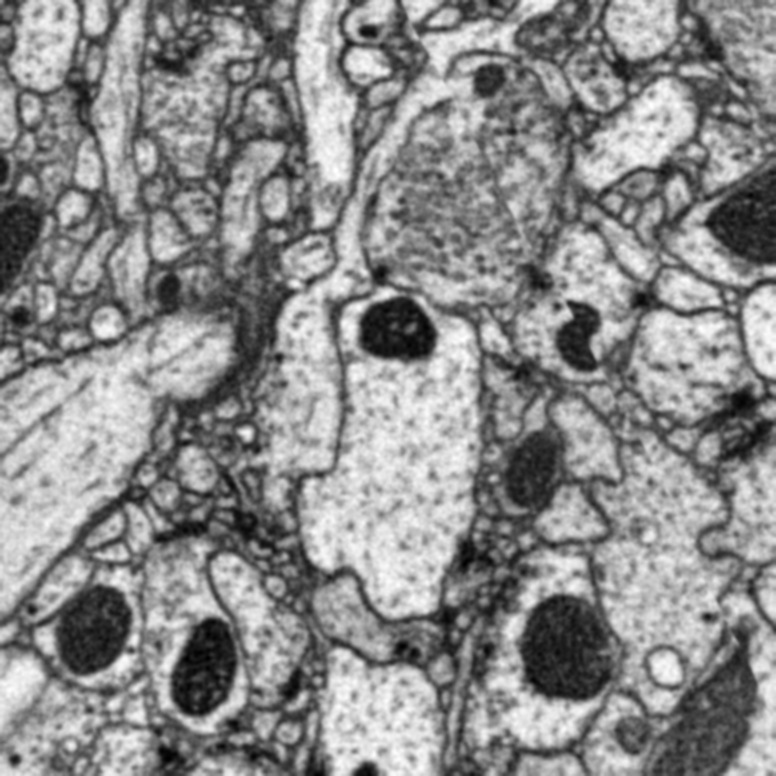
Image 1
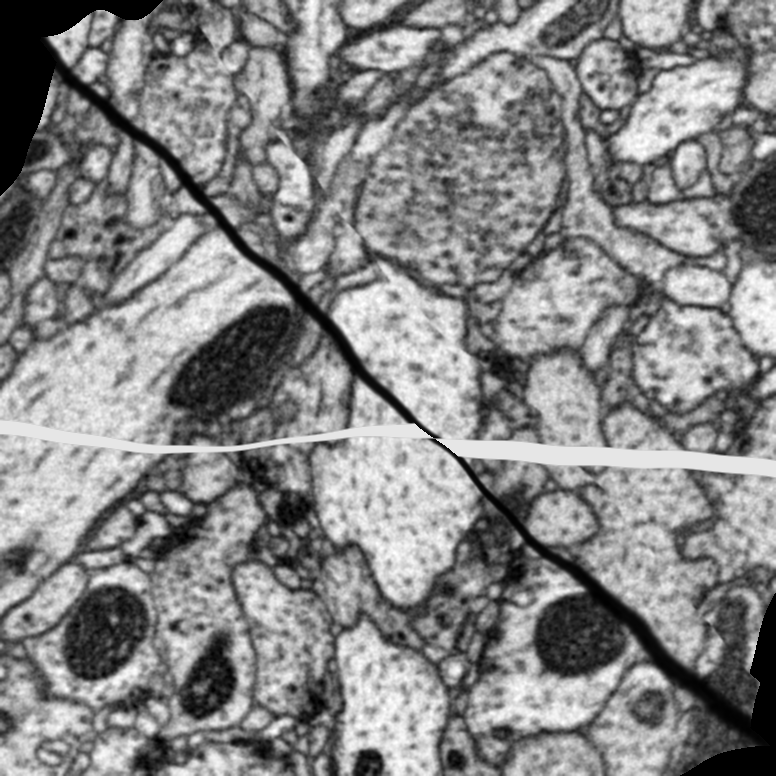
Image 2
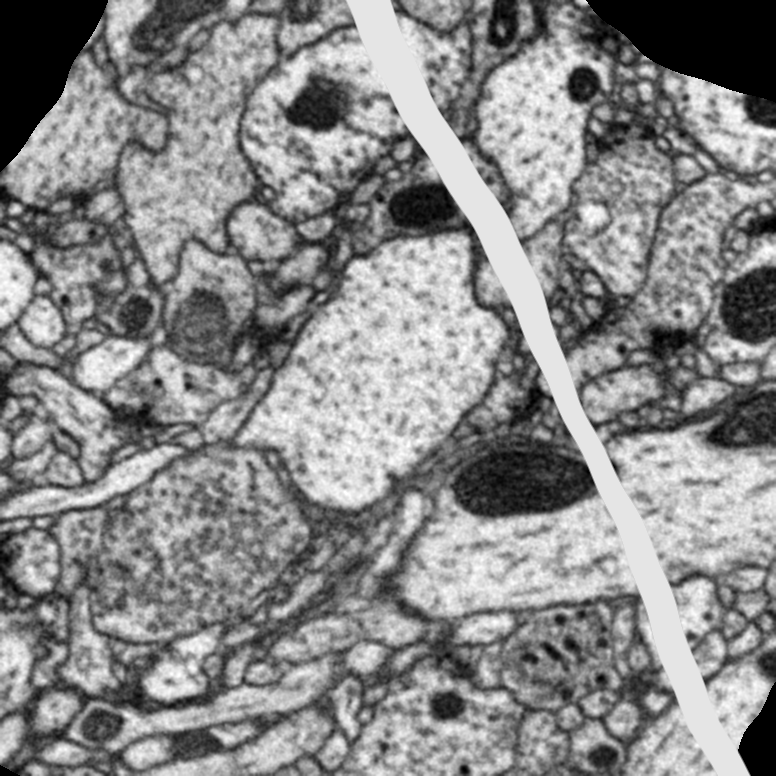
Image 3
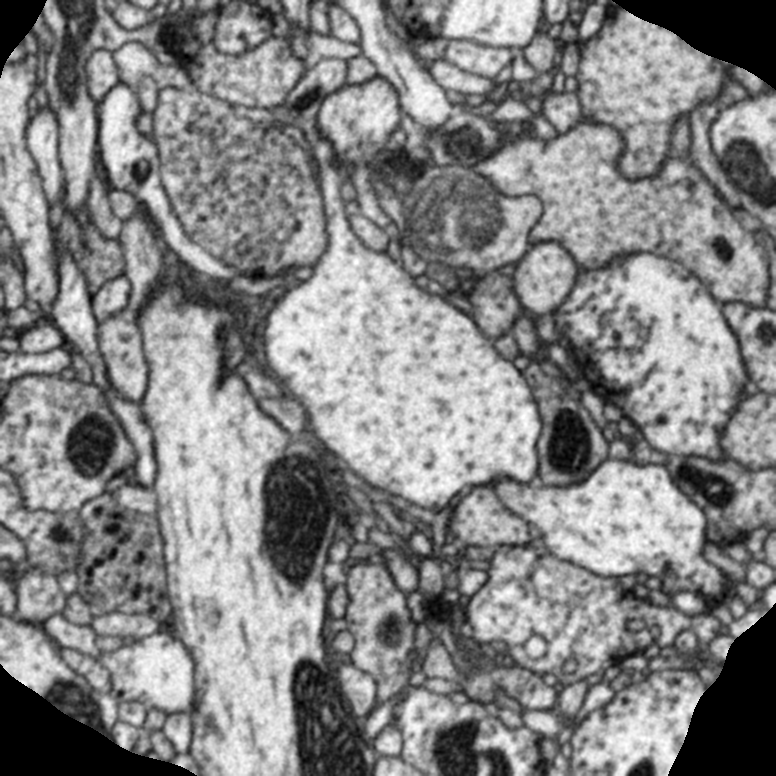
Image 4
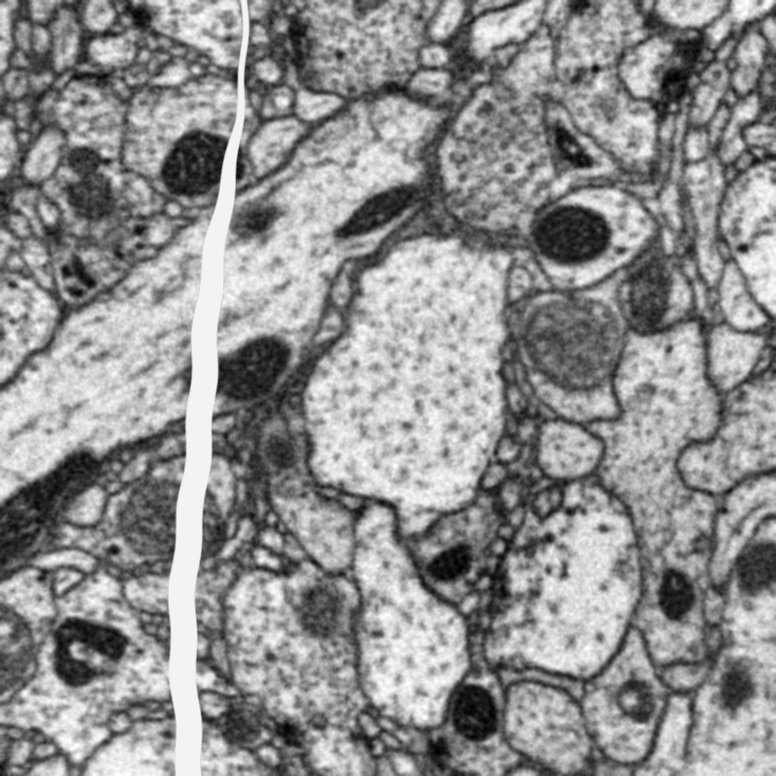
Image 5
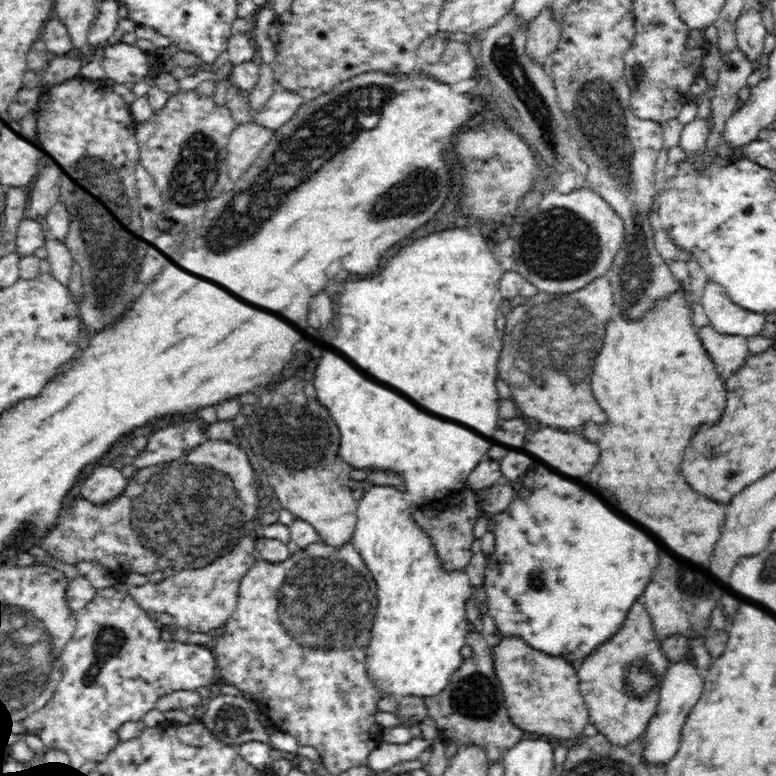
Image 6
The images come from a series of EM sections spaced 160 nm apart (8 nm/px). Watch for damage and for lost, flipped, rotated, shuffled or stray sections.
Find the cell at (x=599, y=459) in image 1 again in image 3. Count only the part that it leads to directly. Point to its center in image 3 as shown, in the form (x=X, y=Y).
(x=208, y=299)

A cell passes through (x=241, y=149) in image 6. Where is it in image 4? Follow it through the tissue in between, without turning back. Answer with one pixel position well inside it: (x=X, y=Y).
(x=120, y=341)

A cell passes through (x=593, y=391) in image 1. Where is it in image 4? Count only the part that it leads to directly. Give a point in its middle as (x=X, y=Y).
(x=422, y=99)

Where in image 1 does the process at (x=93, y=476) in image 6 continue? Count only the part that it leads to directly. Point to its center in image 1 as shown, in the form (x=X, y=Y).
(x=113, y=529)

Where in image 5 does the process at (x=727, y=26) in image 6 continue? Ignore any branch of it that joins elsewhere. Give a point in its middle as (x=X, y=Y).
(x=715, y=77)

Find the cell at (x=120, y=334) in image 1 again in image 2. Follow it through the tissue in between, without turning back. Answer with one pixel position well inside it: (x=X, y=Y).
(x=170, y=246)

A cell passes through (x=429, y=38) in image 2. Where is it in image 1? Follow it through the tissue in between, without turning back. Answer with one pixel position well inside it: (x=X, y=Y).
(x=365, y=65)

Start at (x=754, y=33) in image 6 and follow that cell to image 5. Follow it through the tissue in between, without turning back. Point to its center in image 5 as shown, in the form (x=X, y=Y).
(x=749, y=56)

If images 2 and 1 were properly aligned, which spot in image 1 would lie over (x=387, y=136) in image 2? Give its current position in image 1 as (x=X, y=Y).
(x=400, y=148)

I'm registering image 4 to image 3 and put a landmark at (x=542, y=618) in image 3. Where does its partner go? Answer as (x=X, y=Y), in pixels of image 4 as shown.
(x=158, y=546)

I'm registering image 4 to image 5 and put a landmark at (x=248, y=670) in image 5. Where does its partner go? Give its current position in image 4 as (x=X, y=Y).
(x=552, y=661)

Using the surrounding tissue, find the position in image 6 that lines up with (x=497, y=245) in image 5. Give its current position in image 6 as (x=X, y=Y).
(x=492, y=254)

